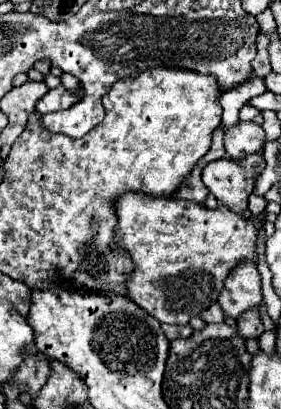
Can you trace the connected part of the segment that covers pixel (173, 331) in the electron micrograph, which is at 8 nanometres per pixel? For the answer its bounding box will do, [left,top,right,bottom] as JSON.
[161,324,193,342]

